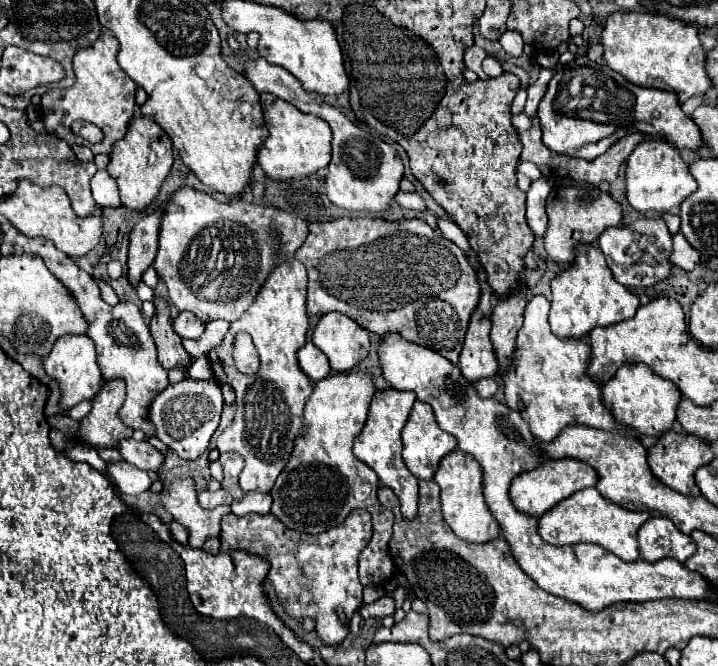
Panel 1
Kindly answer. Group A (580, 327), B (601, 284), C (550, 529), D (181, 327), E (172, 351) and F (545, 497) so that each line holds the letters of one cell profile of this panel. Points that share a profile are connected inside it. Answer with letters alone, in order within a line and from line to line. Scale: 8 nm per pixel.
A B
C
D
E
F

